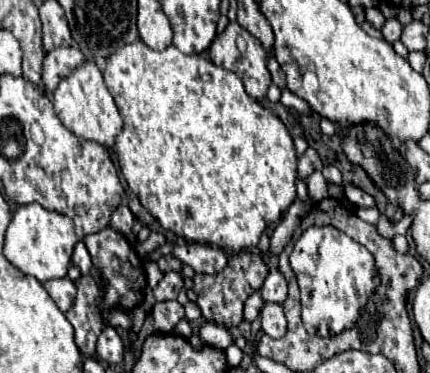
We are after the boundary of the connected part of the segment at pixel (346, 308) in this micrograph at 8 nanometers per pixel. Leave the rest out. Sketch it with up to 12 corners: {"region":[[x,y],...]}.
{"region":[[335,227],[303,231],[289,261],[303,325],[355,327],[381,285],[375,257]]}

